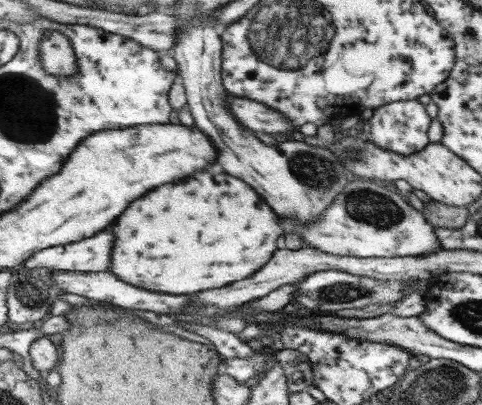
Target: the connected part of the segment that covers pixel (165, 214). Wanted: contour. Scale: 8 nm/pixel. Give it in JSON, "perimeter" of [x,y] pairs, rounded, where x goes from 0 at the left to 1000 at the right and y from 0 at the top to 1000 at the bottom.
{"perimeter":[[[409,425],[400,440],[376,449],[376,454],[342,454],[338,464],[322,464],[317,474],[309,474],[309,484],[284,494],[284,504],[276,504],[276,514],[268,514],[268,523],[259,523],[259,533],[251,533],[247,553],[239,558],[239,578],[243,578],[243,612],[239,612],[239,632],[234,632],[234,672],[259,691],[259,696],[276,696],[284,701],[284,711],[301,711],[301,716],[317,716],[317,721],[338,721],[338,726],[409,726],[434,711],[463,711],[475,706],[483,696],[521,686],[533,669],[541,667],[568,632],[579,615],[587,612],[587,593],[591,583],[591,563],[583,548],[583,533],[575,533],[566,523],[566,514],[537,484],[537,474],[517,459],[508,444],[496,444],[479,430],[434,430],[434,425]]]}

